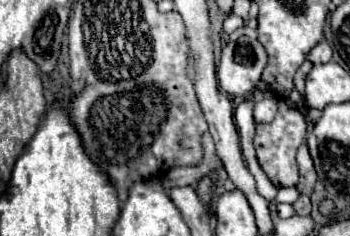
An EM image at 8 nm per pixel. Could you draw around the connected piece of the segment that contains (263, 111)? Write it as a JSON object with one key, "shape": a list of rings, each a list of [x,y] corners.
{"shape":[[[262,99],[262,101],[258,101],[256,107],[254,107],[254,119],[256,119],[256,123],[260,123],[260,121],[268,123],[270,119],[274,119],[276,109],[278,109],[278,105],[276,105],[276,101],[272,101],[272,99]]]}

